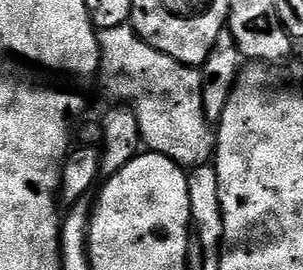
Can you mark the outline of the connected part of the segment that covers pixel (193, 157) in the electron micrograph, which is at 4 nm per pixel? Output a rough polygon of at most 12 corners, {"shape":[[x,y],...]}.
{"shape":[[125,24],[99,31],[97,79],[143,145],[211,163],[201,71]]}

